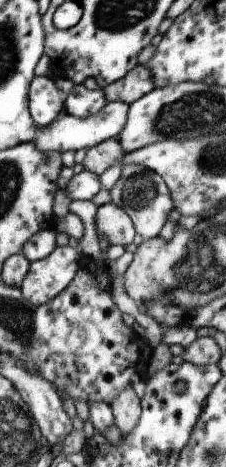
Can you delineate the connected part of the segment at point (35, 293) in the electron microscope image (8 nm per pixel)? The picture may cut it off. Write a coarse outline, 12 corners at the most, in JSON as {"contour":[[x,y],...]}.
{"contour":[[55,246],[32,261],[19,287],[31,306],[49,303],[82,262]]}

